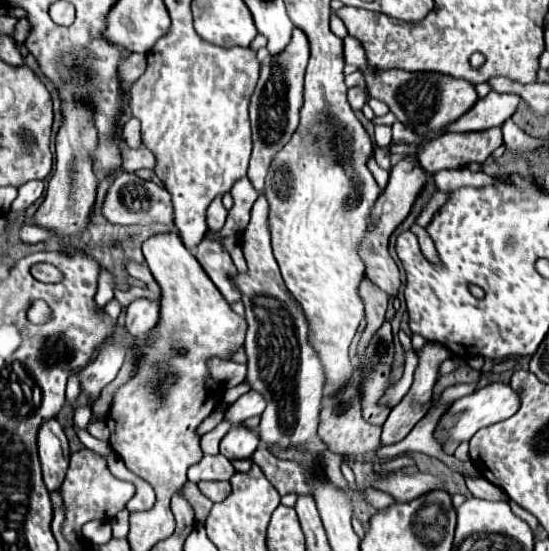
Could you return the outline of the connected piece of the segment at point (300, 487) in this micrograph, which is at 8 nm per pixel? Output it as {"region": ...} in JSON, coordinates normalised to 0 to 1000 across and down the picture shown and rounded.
{"region":[[[475,806],[457,835],[479,853],[479,860],[494,871],[494,878],[505,886],[512,900],[534,893],[534,897],[563,897],[563,878],[559,878],[559,860],[556,849],[537,842],[537,838],[519,838],[497,831],[497,824]]]}

